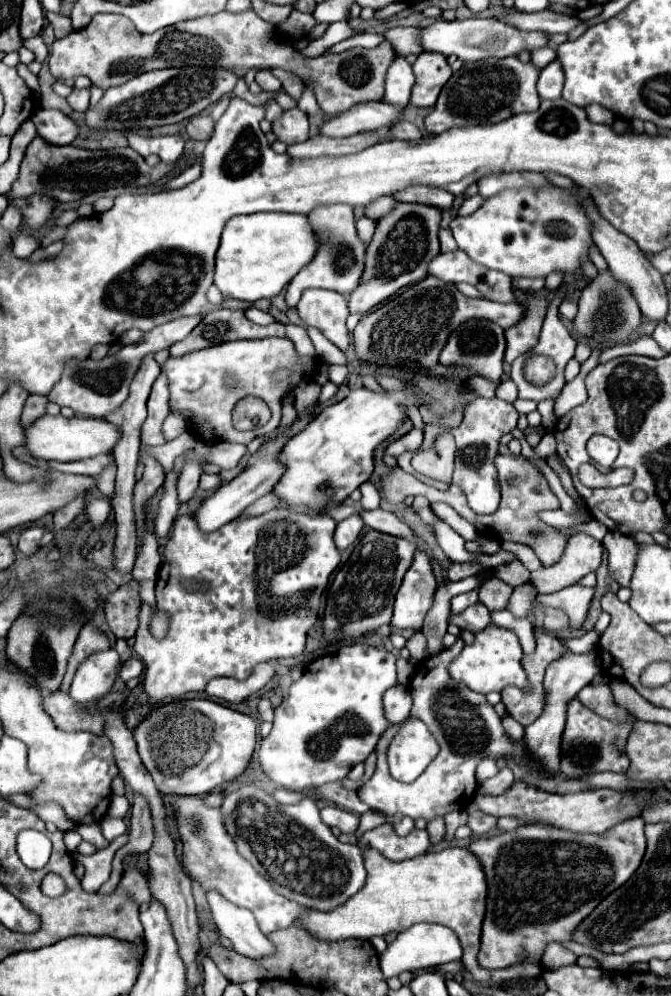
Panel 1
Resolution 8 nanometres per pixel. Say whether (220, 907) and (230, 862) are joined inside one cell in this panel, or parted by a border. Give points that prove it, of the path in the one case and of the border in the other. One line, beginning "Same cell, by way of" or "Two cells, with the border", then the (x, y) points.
Two cells, with the border (203, 892), (209, 889), (217, 890), (217, 893), (223, 894), (224, 898), (232, 902), (233, 905), (251, 910), (260, 930), (267, 935)

